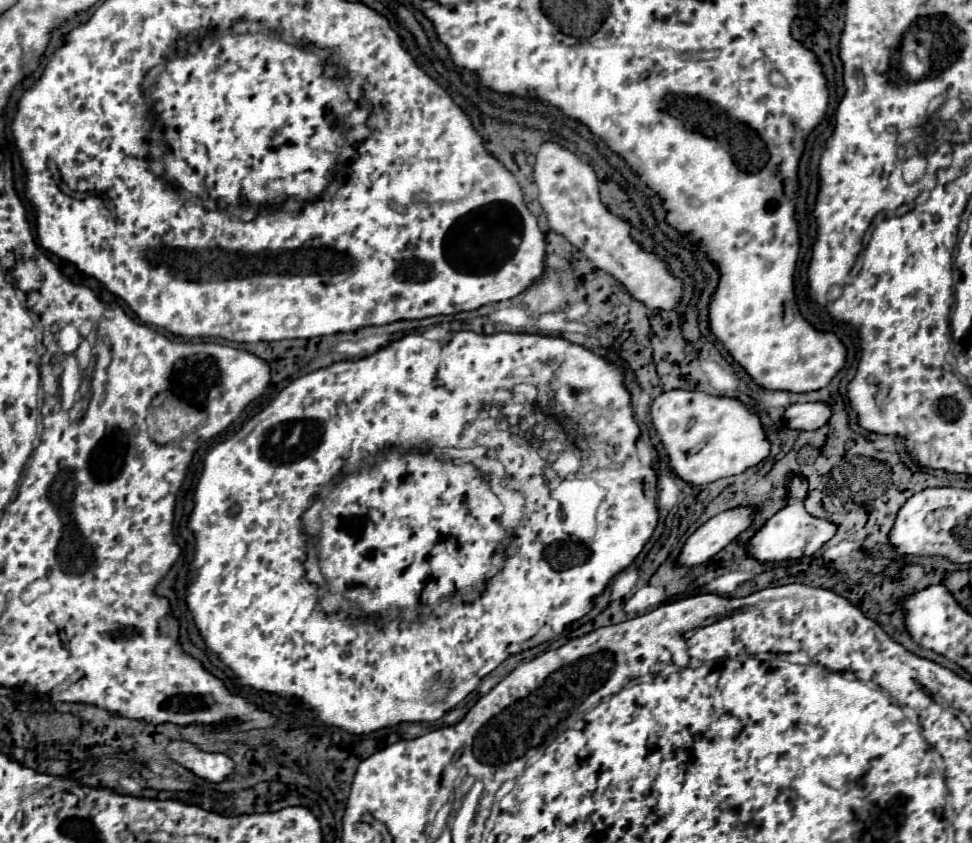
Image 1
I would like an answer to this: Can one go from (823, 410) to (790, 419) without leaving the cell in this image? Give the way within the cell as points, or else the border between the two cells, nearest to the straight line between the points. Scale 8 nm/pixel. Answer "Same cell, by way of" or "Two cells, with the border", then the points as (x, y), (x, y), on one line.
Same cell, by way of (808, 418)

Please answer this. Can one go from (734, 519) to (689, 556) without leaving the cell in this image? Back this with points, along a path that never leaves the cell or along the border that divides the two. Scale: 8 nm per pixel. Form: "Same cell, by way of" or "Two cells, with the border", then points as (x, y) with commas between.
Same cell, by way of (696, 553)

